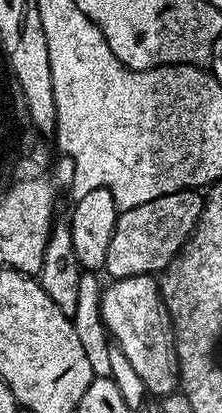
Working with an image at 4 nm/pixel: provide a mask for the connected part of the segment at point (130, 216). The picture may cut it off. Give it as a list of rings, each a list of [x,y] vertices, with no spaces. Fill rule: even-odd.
[[[183,190],[152,198],[152,202],[144,202],[144,206],[132,206],[132,210],[119,211],[118,221],[112,230],[112,242],[108,242],[105,275],[108,274],[110,280],[119,280],[161,273],[174,261],[197,226],[203,203],[201,191]]]

